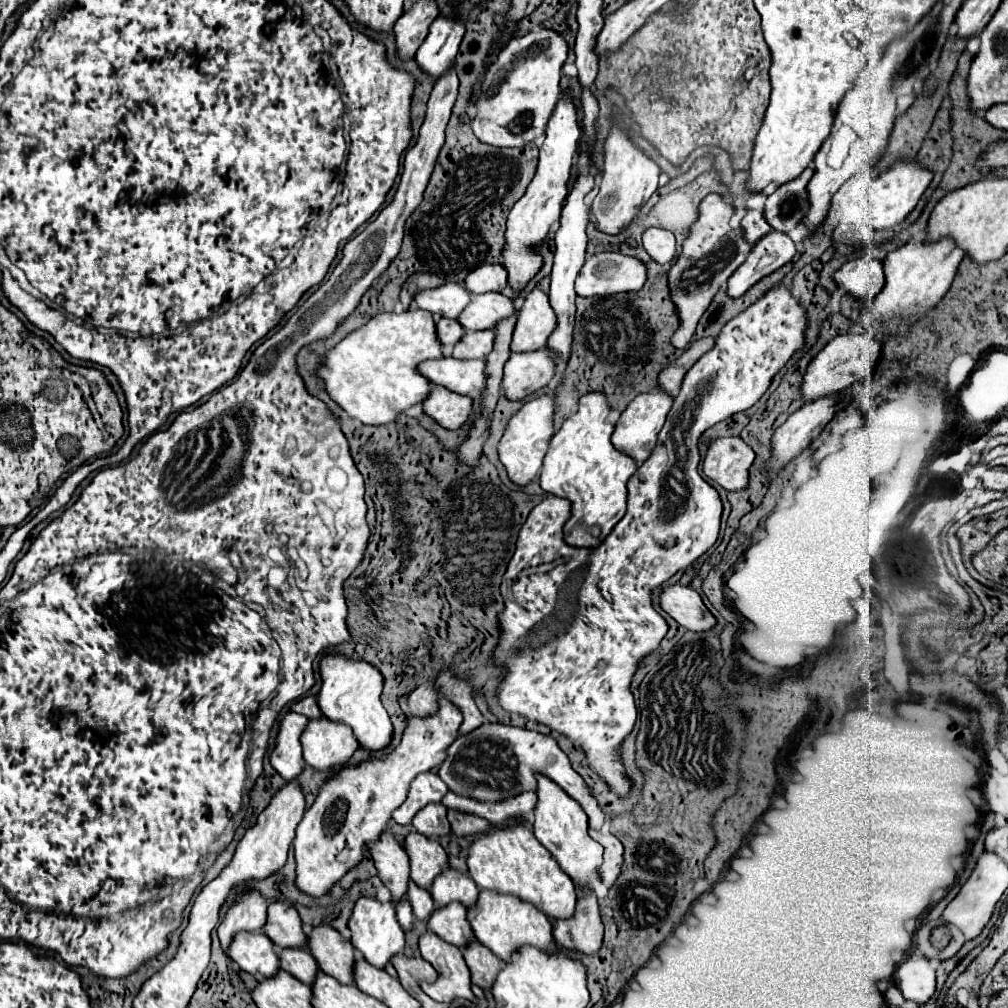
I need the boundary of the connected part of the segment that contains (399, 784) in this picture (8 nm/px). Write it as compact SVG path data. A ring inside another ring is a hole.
M439 699L439 711L431 719L407 719L407 729L403 731L403 739L397 749L393 749L383 759L369 759L359 767L345 767L333 779L329 779L321 789L311 809L305 811L301 823L297 825L297 835L293 839L295 849L295 887L315 899L321 899L331 893L333 885L353 867L357 867L363 859L363 851L367 843L379 841L379 837L389 829L391 813L405 803L411 781L437 765L443 763L447 745L457 737L457 729L461 725L461 713L445 699Z

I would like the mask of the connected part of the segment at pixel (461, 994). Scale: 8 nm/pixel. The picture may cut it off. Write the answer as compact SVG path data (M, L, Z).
M425 933L419 939L419 949L423 959L427 959L439 973L435 983L423 983L421 989L435 1001L451 1003L453 999L469 999L475 995L471 991L471 971L463 957L463 951L433 933Z

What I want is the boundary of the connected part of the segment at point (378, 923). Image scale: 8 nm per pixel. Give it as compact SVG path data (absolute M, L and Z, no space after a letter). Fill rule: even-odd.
M361 897L355 903L353 917L349 921L349 929L353 933L351 943L355 945L355 949L361 951L363 957L377 969L385 969L385 965L391 963L391 959L395 955L403 953L403 949L405 949L405 931L401 929L399 921L397 921L393 903L379 903L377 899Z

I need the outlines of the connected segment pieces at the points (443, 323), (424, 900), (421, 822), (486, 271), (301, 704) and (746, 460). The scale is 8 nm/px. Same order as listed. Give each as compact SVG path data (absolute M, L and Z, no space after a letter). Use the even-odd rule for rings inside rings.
M441 319L437 323L437 333L439 339L443 341L443 347L453 347L457 341L461 341L461 337L465 335L465 329L461 327L461 323L457 319Z
M413 881L409 883L409 891L407 891L407 899L413 907L413 913L419 921L427 923L427 919L431 917L431 913L435 911L435 903L433 903L433 897L429 895L429 891L425 889L419 889ZM421 911L427 911L427 913L421 913Z
M441 803L439 805L427 805L427 809L421 809L419 815L415 815L413 827L429 839L439 839L439 837L445 837L451 833L447 809Z
M499 263L481 265L479 269L471 271L471 275L465 279L465 287L471 293L501 293L501 289L507 287L507 269Z
M305 697L305 699L297 701L297 703L293 703L293 705L291 705L291 709L293 709L295 713L301 713L301 715L309 717L309 719L321 719L321 717L323 717L321 709L317 707L315 697Z
M721 437L709 445L703 473L723 489L739 491L747 485L753 459L755 451L741 437Z

